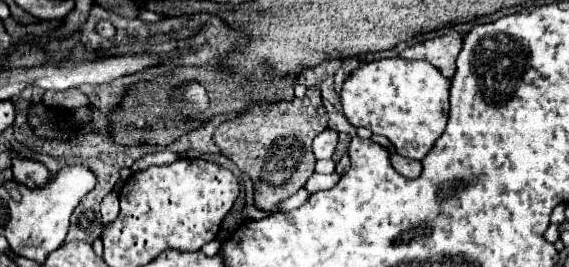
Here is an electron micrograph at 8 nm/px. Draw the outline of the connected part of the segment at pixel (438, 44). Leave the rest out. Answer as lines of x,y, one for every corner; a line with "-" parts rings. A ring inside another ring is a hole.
451,31
447,35
421,41
415,47
407,47
401,53
401,57
423,59
427,63
433,63
447,79
451,79
455,73
455,59
459,51
461,51
461,33

